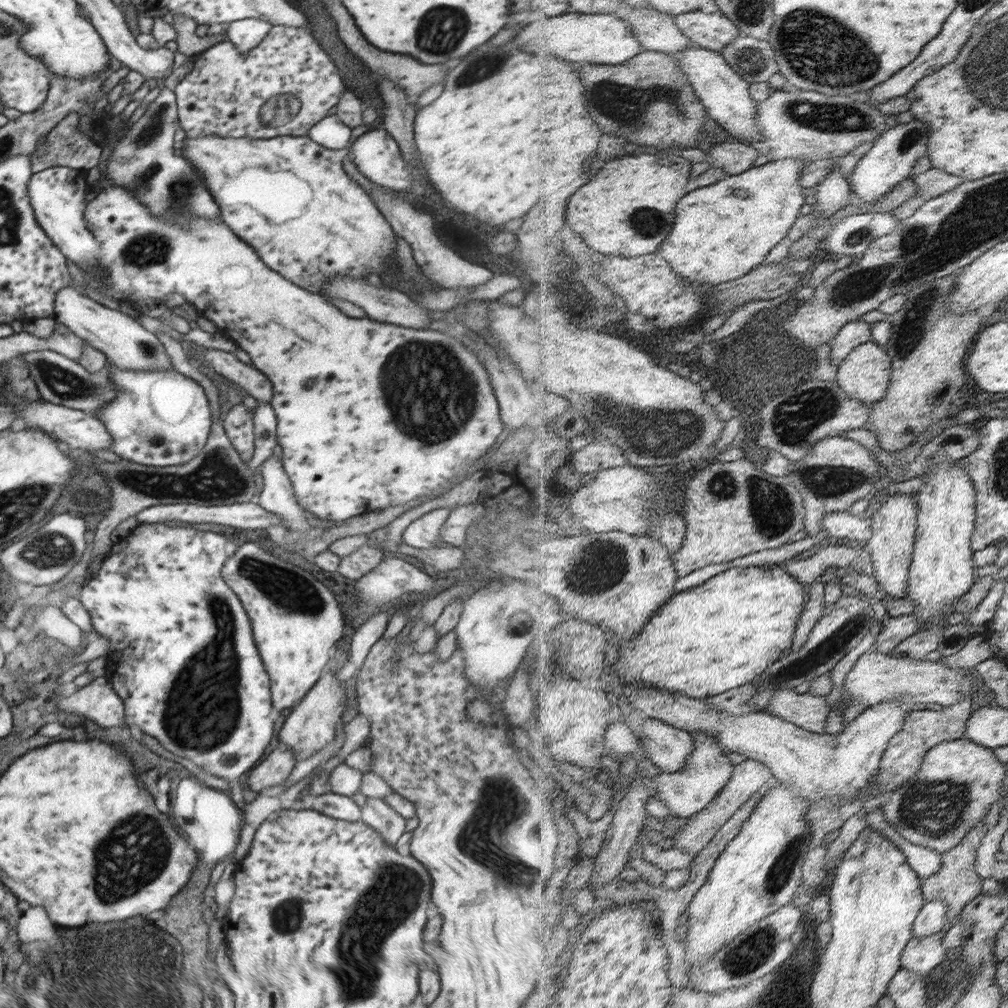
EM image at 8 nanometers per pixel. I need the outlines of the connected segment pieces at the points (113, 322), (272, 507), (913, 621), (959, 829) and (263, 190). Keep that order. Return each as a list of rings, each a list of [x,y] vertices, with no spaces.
[[[72,285],[56,292],[53,317],[77,337],[87,340],[93,348],[106,355],[108,362],[118,368],[133,371],[171,371],[174,369],[164,344],[153,332],[144,329],[140,323],[126,313],[110,309],[76,291]]]
[[[274,454],[261,466],[264,487],[258,505],[268,512],[281,516],[283,524],[292,532],[309,532],[311,526],[305,510],[300,508],[289,476],[282,467],[282,460]]]
[[[915,613],[892,617],[876,640],[875,652],[892,654],[899,644],[907,641],[920,630],[922,630],[921,624]]]
[[[969,737],[943,742],[928,753],[919,774],[890,795],[883,808],[886,820],[913,844],[934,848],[945,855],[959,847],[987,816],[990,806],[1001,796],[1000,788],[1005,776],[1006,766],[998,760],[993,749],[978,744]]]
[[[208,135],[183,141],[181,154],[201,172],[199,175],[204,178],[203,183],[220,206],[220,220],[247,242],[266,266],[294,284],[300,284],[300,288],[318,292],[332,274],[366,276],[370,272],[380,272],[386,264],[392,264],[396,234],[366,191],[344,171],[342,161],[350,154],[349,147],[332,150],[314,142],[308,135],[277,136],[268,140]]]

